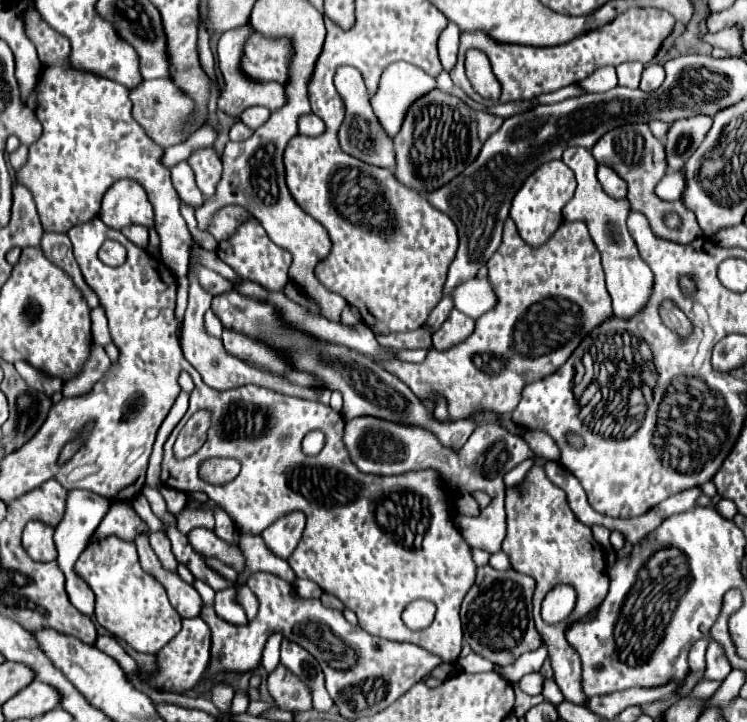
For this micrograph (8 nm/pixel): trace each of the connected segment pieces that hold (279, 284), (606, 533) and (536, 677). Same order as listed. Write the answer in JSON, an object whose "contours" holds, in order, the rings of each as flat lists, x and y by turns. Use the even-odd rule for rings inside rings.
{"contours":[[[247,219,243,221,237,231,227,239,227,241,219,241,217,247,217,255,229,265,233,267,241,277,251,279,259,285,263,285,269,291,278,292,289,281,288,269,292,263,291,253,285,253,285,249,277,247,275,243,267,237,265,229,259,227,259,223,255,223,255,219]],[[593,526,592,533,594,539,604,548,611,547,609,541,611,532,607,528,603,526]],[[540,672,525,675,519,682,519,688,528,695,535,696,541,693,544,676]]]}

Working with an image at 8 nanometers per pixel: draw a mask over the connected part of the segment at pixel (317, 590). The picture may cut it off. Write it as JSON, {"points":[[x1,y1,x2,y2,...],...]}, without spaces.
{"points":[[297,579,295,581,295,589,301,597,321,597,323,591,321,587,317,587,317,583,313,581,307,581,307,579]]}

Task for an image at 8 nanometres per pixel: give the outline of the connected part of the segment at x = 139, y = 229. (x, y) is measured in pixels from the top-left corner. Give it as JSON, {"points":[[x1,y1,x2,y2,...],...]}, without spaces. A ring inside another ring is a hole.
{"points":[[129,225,129,227,121,229,121,233,133,243,147,243,147,241,137,241,137,239,149,239,147,227,143,227,143,225]]}

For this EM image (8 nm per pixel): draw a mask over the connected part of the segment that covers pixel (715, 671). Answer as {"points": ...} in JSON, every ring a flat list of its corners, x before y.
{"points":[[709,639,709,647,707,647,707,669,705,669,705,679,717,679,723,681,731,671,729,659,725,657,723,647,715,641]]}

